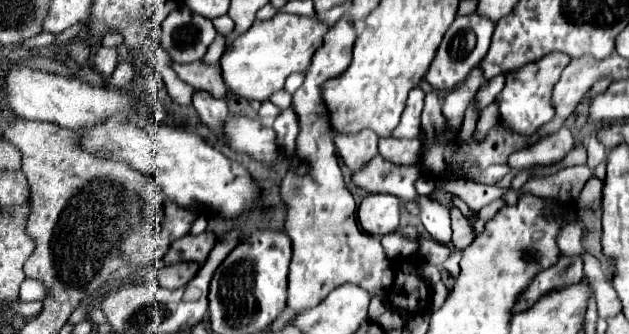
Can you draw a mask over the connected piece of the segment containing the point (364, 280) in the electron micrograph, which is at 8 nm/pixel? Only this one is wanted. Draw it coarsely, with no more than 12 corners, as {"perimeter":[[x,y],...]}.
{"perimeter":[[328,28],[292,96],[302,120],[286,172],[294,252],[288,306],[394,282],[380,238],[354,220],[320,86],[348,68],[356,28]]}

